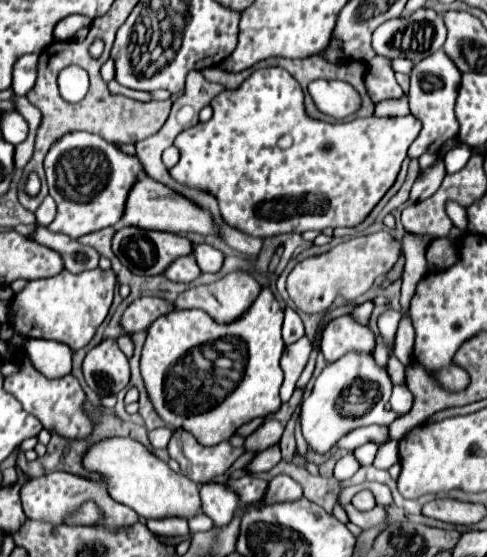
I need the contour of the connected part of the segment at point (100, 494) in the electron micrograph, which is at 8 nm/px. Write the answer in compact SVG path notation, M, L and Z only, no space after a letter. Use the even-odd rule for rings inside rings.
M51 472L39 478L29 480L27 484L21 486L21 502L23 502L23 512L27 518L31 520L45 520L51 524L63 524L63 518L71 512L75 512L85 500L93 500L105 514L105 518L99 524L105 526L115 526L115 528L123 528L123 526L131 526L137 522L137 512L133 512L129 506L123 506L119 502L115 502L107 490L105 490L105 482L91 482L87 478L81 476L73 476L67 472Z

